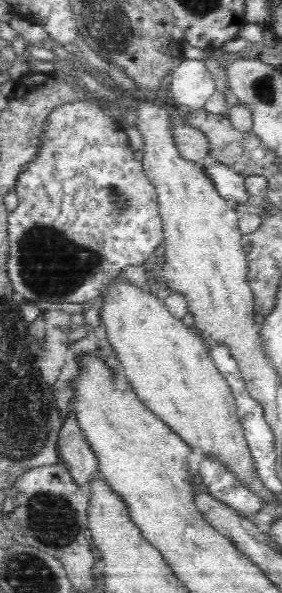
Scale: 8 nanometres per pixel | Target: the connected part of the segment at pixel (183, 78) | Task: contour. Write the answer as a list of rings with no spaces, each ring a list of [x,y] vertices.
[[[183,58],[179,66],[175,67],[175,70],[168,77],[168,82],[165,87],[171,90],[173,98],[177,101],[178,108],[181,110],[205,109],[206,103],[217,92],[215,89],[215,81],[207,67],[205,67],[205,63],[202,60],[189,58]]]

